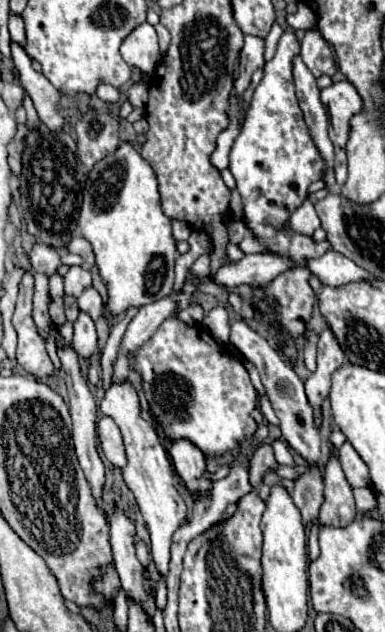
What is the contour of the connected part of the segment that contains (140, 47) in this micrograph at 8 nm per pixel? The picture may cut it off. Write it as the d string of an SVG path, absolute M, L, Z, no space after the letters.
M151 24L137 26L123 42L121 42L121 56L129 66L135 66L147 74L153 74L155 66L159 64L159 46L157 34Z

